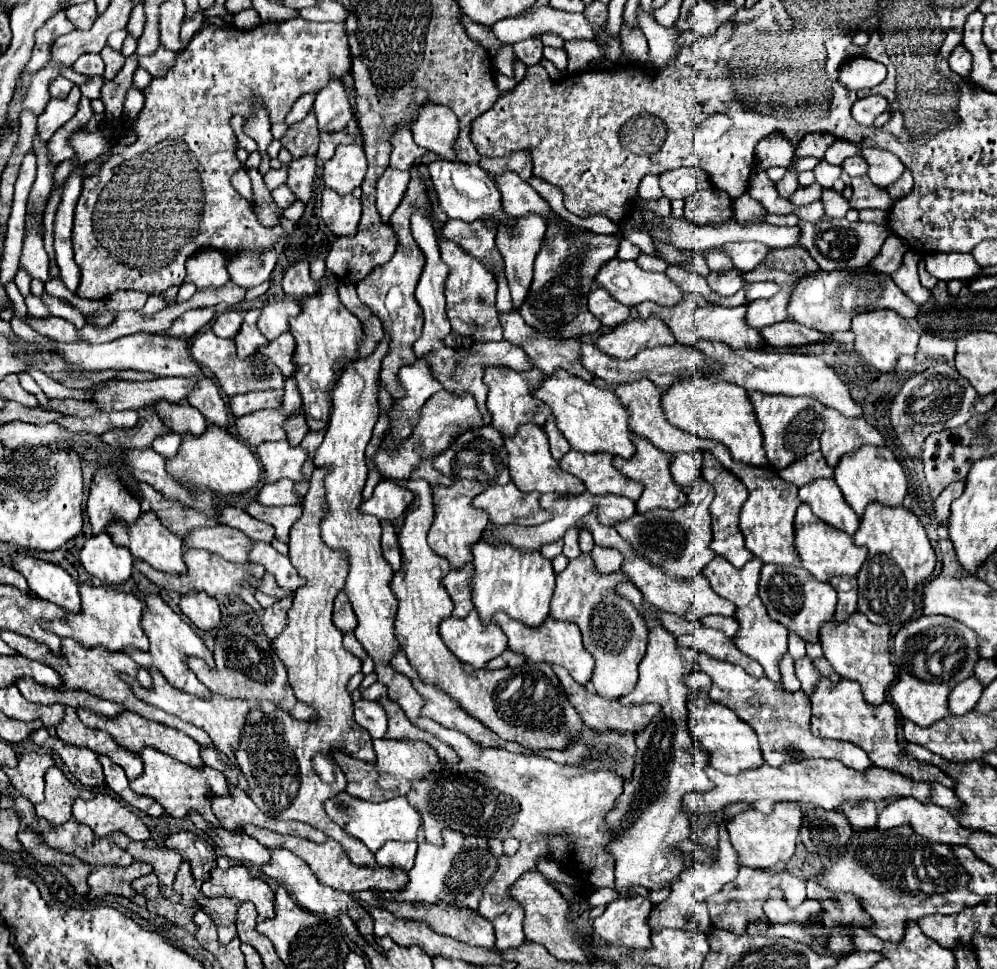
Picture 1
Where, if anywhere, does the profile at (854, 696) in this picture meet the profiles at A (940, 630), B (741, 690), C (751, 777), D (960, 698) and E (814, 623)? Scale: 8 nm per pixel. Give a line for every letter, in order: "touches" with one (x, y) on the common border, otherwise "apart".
A: touches (894, 707)
B: touches (833, 738)
C: touches (911, 778)
D: apart
E: apart

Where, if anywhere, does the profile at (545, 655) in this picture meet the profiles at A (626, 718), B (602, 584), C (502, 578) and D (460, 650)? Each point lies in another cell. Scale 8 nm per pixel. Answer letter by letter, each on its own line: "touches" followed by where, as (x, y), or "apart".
A: touches (569, 673)
B: touches (581, 640)
C: touches (518, 619)
D: touches (503, 632)

